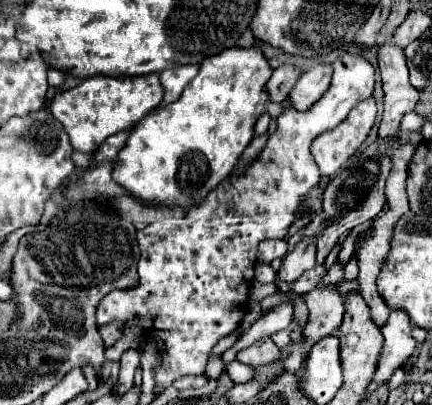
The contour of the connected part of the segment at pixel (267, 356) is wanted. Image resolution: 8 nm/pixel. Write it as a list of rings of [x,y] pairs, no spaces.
[[[264,339],[264,341],[258,341],[256,345],[240,351],[236,359],[242,363],[248,363],[252,367],[260,367],[260,365],[274,363],[278,357],[280,357],[280,347],[276,347],[272,339]]]

